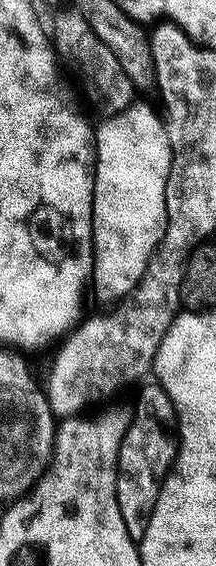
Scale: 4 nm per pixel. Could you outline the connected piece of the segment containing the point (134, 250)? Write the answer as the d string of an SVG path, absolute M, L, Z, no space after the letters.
M134 101L123 112L110 115L101 122L95 129L93 203L111 203L109 217L113 217L115 223L113 241L123 241L121 245L129 249L121 279L113 285L119 293L119 301L125 301L140 284L151 255L164 235L165 223L168 221L165 190L173 148L170 132L161 124L160 117L140 101Z

